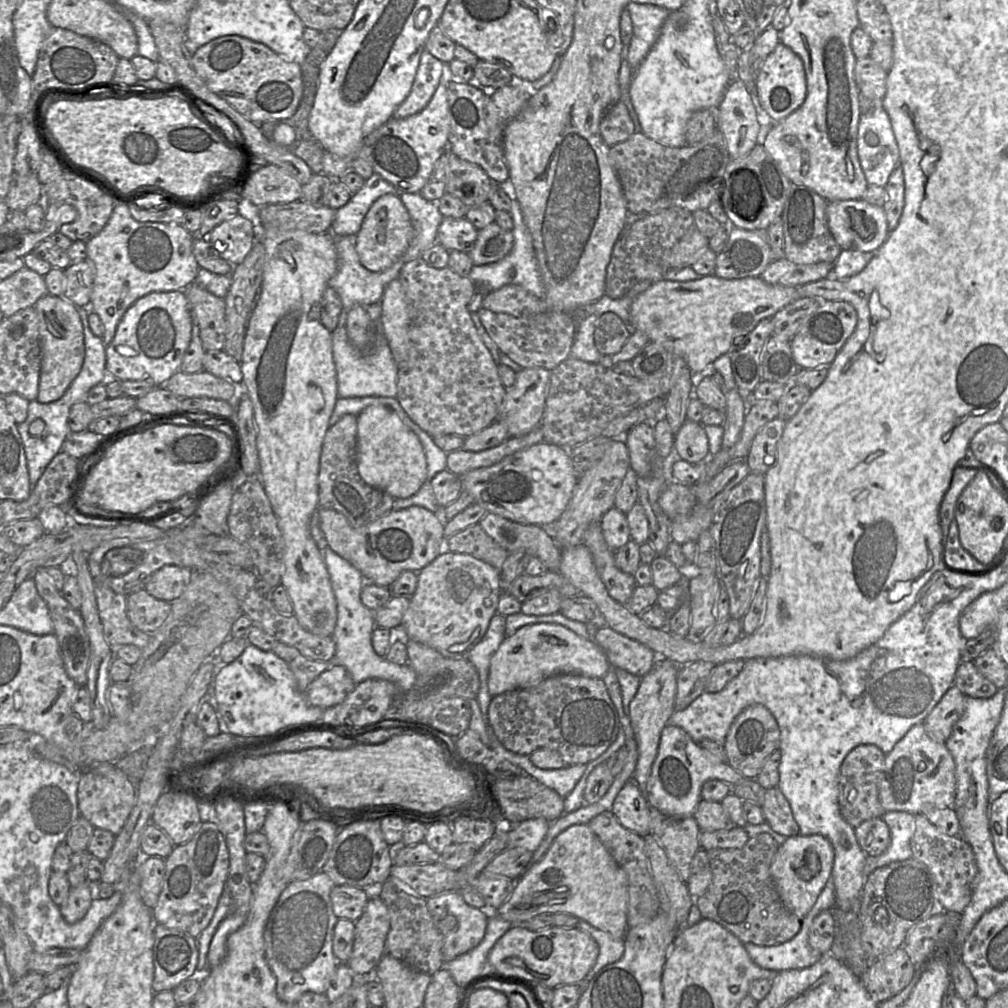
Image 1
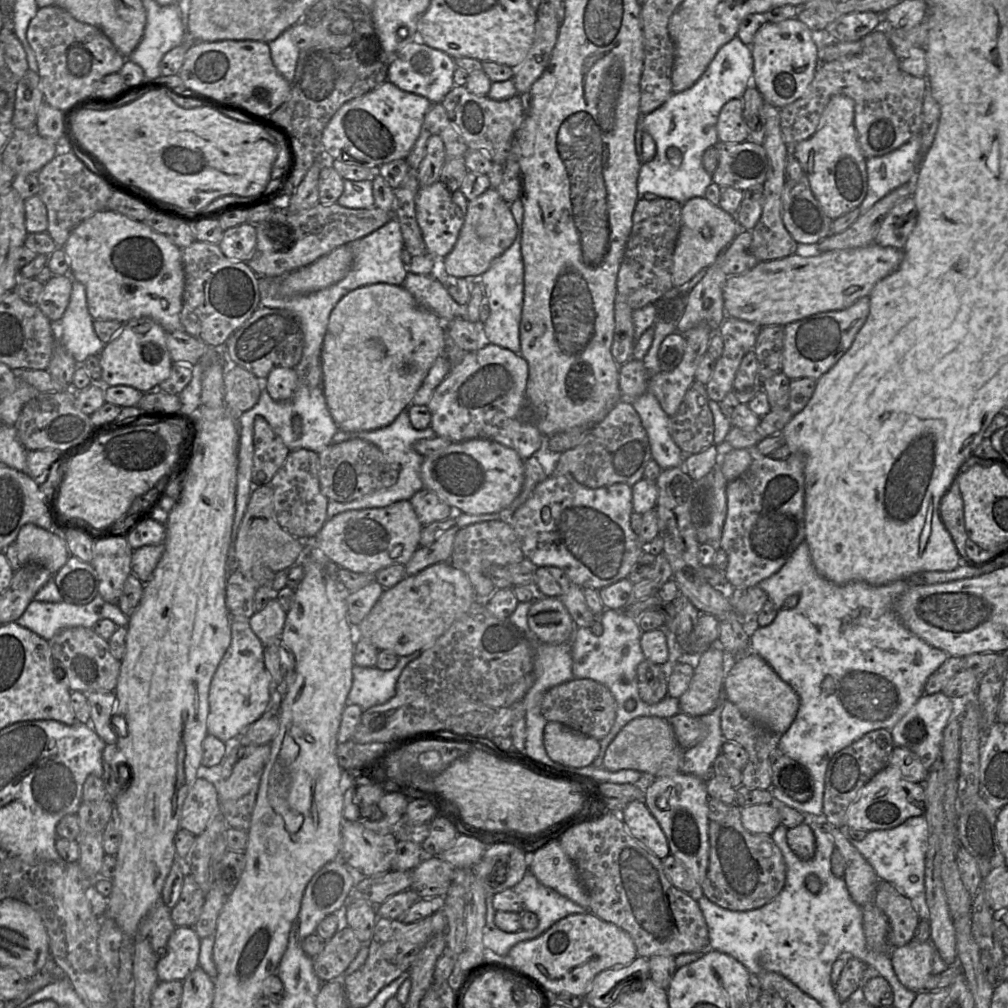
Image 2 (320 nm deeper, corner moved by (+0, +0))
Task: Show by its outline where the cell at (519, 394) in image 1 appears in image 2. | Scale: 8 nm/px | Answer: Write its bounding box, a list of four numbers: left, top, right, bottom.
[427,343,544,460]

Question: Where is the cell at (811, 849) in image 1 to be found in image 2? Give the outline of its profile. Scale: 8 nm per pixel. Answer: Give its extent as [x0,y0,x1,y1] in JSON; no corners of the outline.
[846,765,926,830]

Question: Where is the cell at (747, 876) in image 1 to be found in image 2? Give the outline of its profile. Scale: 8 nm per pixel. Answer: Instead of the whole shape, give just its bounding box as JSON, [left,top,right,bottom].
[701,803,786,911]

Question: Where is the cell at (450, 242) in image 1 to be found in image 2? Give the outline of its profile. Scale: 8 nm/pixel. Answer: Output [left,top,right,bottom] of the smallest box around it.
[415,181,468,259]

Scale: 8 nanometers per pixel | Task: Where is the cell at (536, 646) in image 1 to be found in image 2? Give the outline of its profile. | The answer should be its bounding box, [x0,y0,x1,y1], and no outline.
[528,597,576,643]

